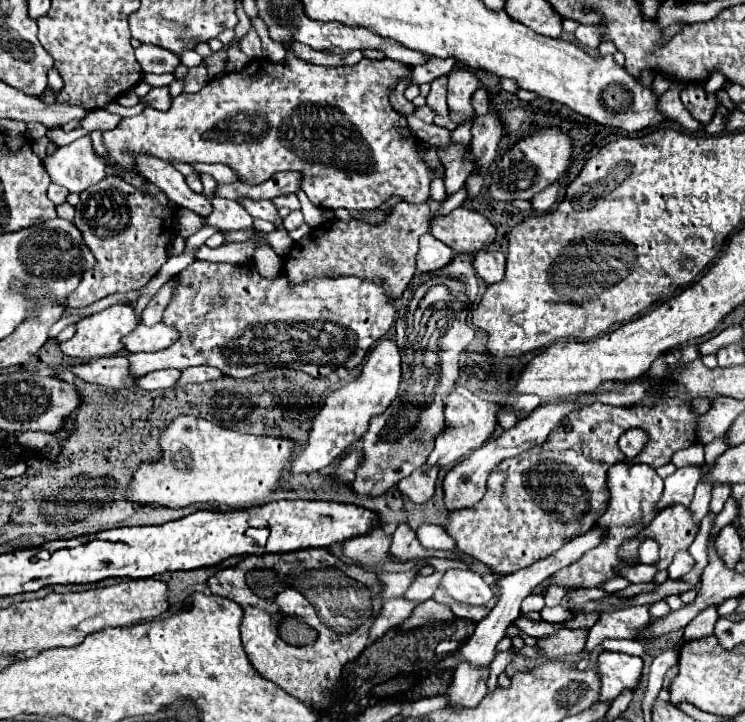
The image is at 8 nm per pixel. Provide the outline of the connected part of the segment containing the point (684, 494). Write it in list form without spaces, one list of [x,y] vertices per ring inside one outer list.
[[[682,467],[664,481],[664,495],[660,497],[660,511],[672,507],[672,503],[690,505],[694,497],[694,487],[700,481],[700,467]]]

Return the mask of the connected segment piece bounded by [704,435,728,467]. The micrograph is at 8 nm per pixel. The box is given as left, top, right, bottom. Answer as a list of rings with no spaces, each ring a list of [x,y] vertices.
[[[722,435],[722,437],[716,437],[716,439],[710,441],[710,443],[706,443],[704,449],[706,449],[706,464],[711,467],[714,464],[714,459],[720,457],[724,449],[728,449],[728,445],[724,443],[724,435]]]

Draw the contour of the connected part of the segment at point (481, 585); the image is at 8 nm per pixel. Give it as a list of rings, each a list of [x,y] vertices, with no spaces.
[[[448,569],[442,577],[442,585],[452,599],[464,605],[484,605],[492,599],[492,589],[474,571]]]

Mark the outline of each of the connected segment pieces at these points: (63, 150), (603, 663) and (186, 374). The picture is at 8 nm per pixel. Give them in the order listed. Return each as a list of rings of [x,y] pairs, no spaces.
[[[90,137],[58,147],[54,155],[44,159],[44,167],[52,183],[62,185],[72,193],[82,193],[108,175],[106,163],[94,153]]]
[[[602,651],[596,661],[600,673],[600,701],[616,699],[624,689],[634,689],[642,673],[642,659],[626,653]]]
[[[188,367],[182,371],[176,387],[184,387],[188,383],[204,383],[204,381],[210,381],[210,379],[218,379],[222,377],[222,373],[218,369],[212,369],[212,367]]]

